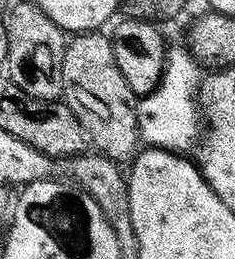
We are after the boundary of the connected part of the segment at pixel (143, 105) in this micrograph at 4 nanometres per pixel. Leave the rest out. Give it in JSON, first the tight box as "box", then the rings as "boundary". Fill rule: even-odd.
{"box":[135,47,201,154],"boundary":[[[171,47],[166,50],[166,65],[159,85],[147,96],[140,96],[135,106],[139,139],[144,146],[169,149],[181,154],[196,148],[201,137],[201,110],[197,100],[201,84],[199,69],[201,70],[200,62],[196,61],[190,49]]]}

